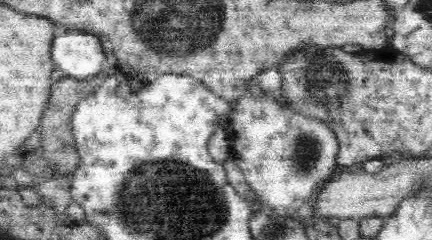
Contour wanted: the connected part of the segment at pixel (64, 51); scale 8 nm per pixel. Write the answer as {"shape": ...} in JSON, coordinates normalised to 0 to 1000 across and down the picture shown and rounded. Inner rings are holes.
{"shape":[[[141,121],[120,171],[118,242],[130,283],[171,329],[227,313],[245,275],[234,163],[211,133]]]}

